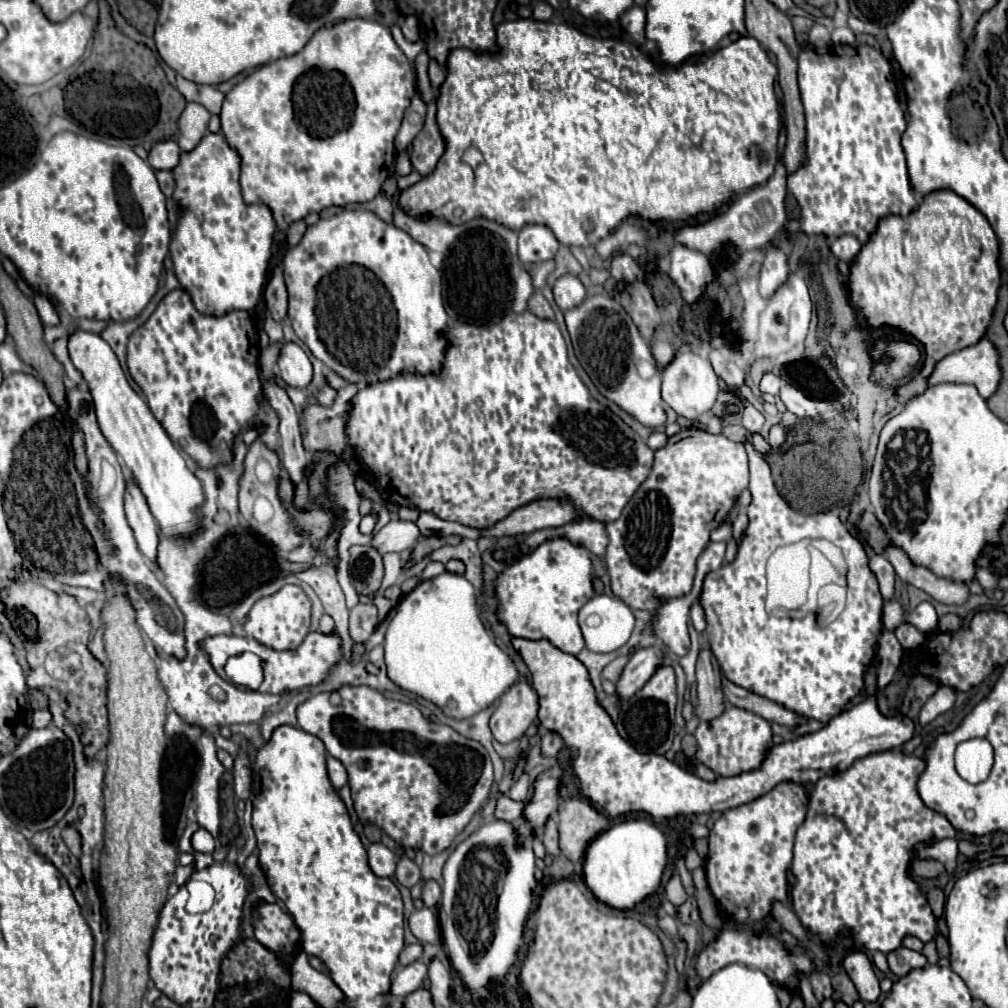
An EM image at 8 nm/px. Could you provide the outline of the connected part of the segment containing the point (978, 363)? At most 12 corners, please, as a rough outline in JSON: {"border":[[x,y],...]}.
{"border":[[983,337],[943,357],[929,385],[969,383],[989,399],[999,351]]}

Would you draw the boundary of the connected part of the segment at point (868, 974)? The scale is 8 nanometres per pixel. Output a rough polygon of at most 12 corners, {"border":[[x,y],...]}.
{"border":[[849,953],[843,967],[861,999],[875,1003],[881,995],[867,955]]}

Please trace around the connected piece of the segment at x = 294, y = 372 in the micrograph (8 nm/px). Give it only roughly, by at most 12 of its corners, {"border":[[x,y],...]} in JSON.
{"border":[[297,343],[281,347],[277,365],[289,387],[305,389],[311,361]]}

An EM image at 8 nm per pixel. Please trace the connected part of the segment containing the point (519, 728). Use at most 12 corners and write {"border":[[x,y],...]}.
{"border":[[527,677],[501,695],[491,715],[499,743],[519,739],[539,711]]}

